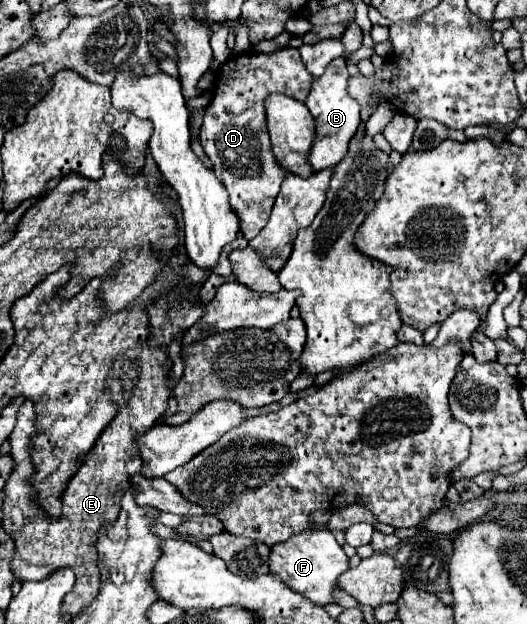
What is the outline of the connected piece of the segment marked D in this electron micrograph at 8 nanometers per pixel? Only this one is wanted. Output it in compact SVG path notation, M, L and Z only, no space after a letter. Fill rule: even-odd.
M292 47L268 55L236 55L220 67L212 103L204 113L200 145L212 161L216 177L224 183L230 195L230 205L240 217L240 229L246 239L254 239L266 225L274 199L280 191L280 183L288 175L286 169L278 167L270 151L270 139L264 121L264 99L270 93L284 93L304 101L308 97L310 85L312 77L302 65L298 49Z

